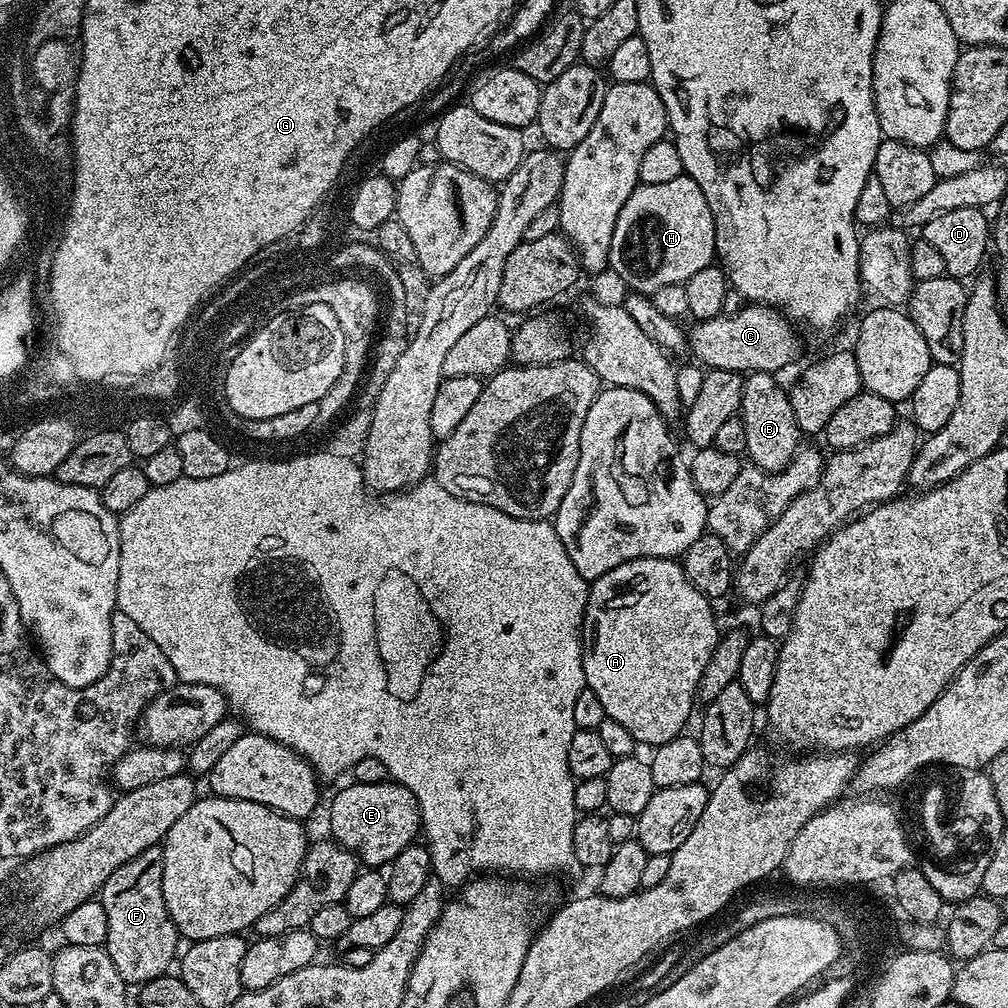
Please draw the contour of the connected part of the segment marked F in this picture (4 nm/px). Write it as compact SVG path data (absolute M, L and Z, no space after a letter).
M163 847L142 850L142 854L138 854L138 858L130 858L126 866L118 866L98 893L102 906L106 906L106 919L110 926L104 948L110 962L114 962L114 970L118 970L128 986L141 986L165 975L178 956L178 933L162 894L163 861Z

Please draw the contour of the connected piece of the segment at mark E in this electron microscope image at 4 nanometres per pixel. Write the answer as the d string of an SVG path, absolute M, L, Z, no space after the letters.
M352 782L349 785L349 788L342 789L333 798L332 805L328 808L328 824L332 827L331 839L341 844L346 850L353 852L361 865L372 870L383 869L391 865L392 859L402 854L402 850L406 850L406 846L410 846L421 835L420 803L414 798L414 794L410 794L410 790L406 790L406 786L395 782L383 784Z

